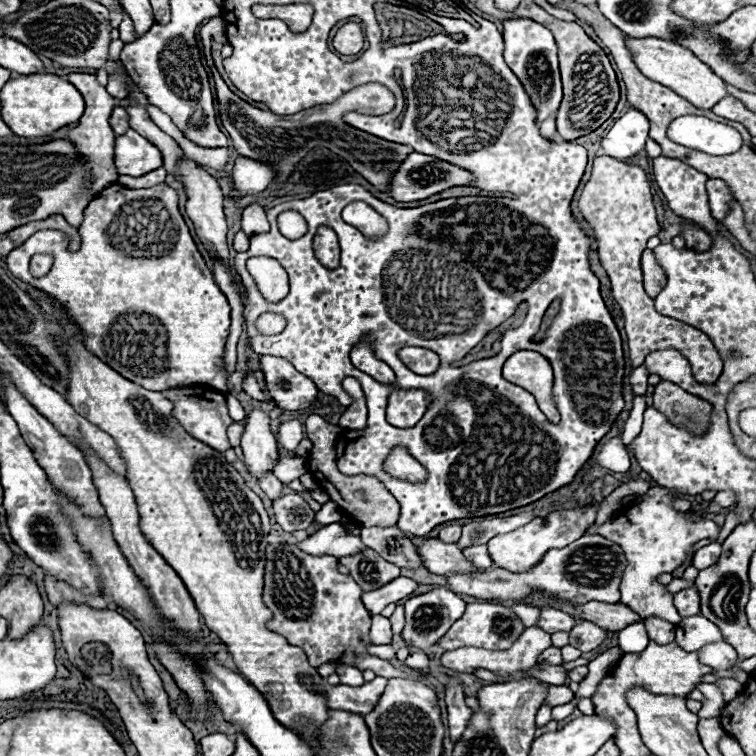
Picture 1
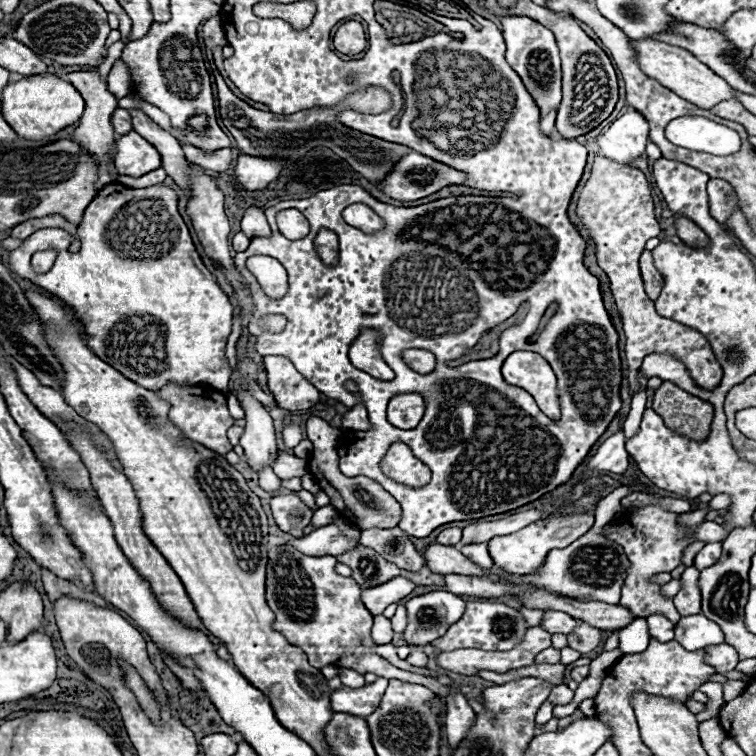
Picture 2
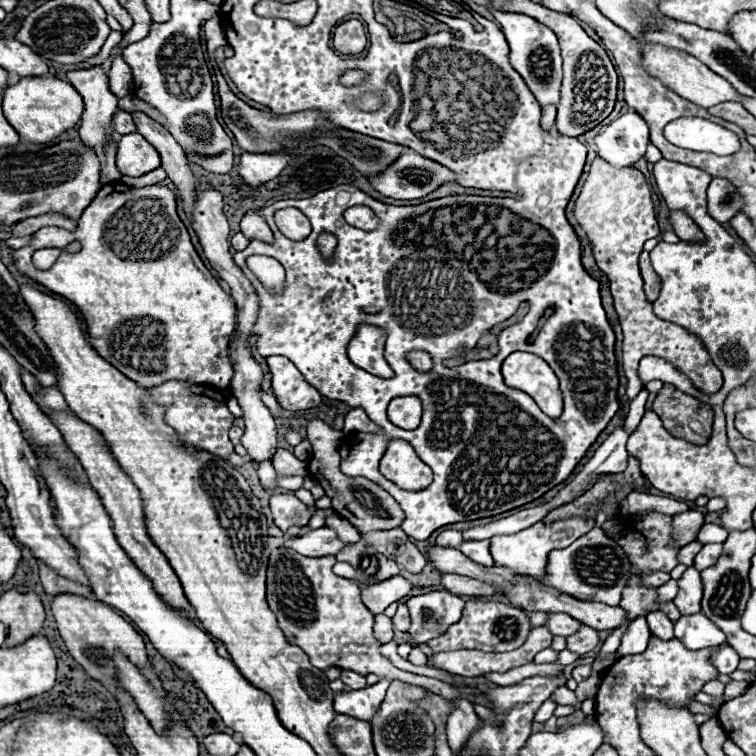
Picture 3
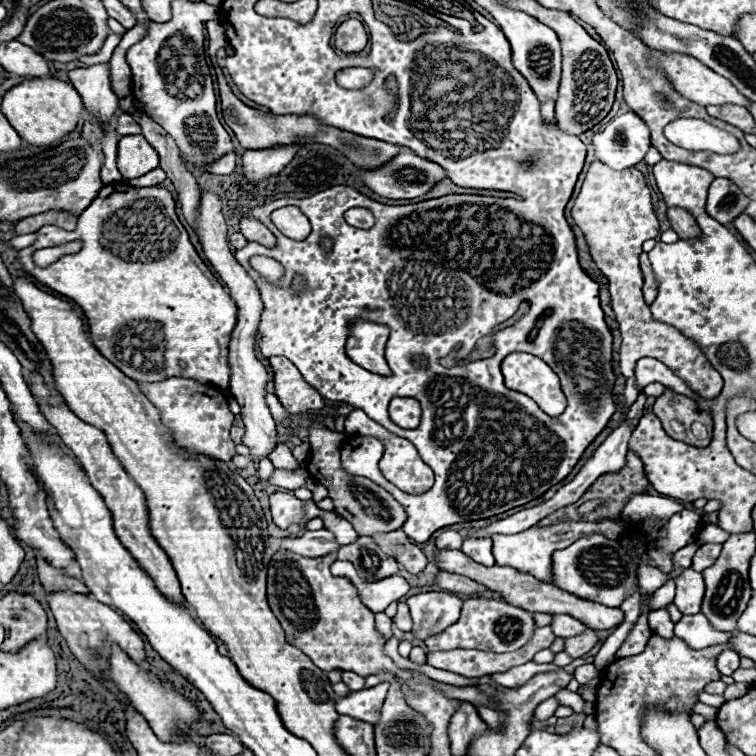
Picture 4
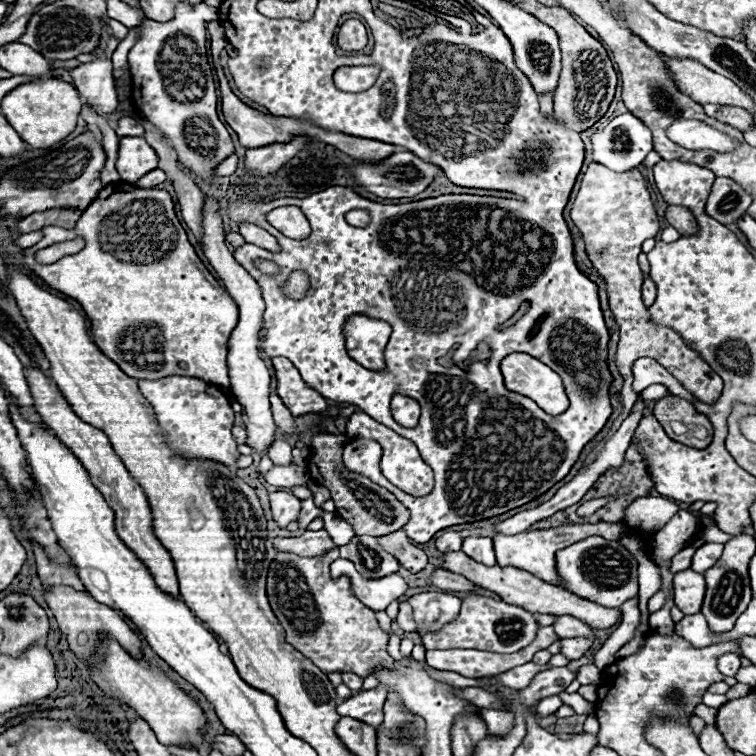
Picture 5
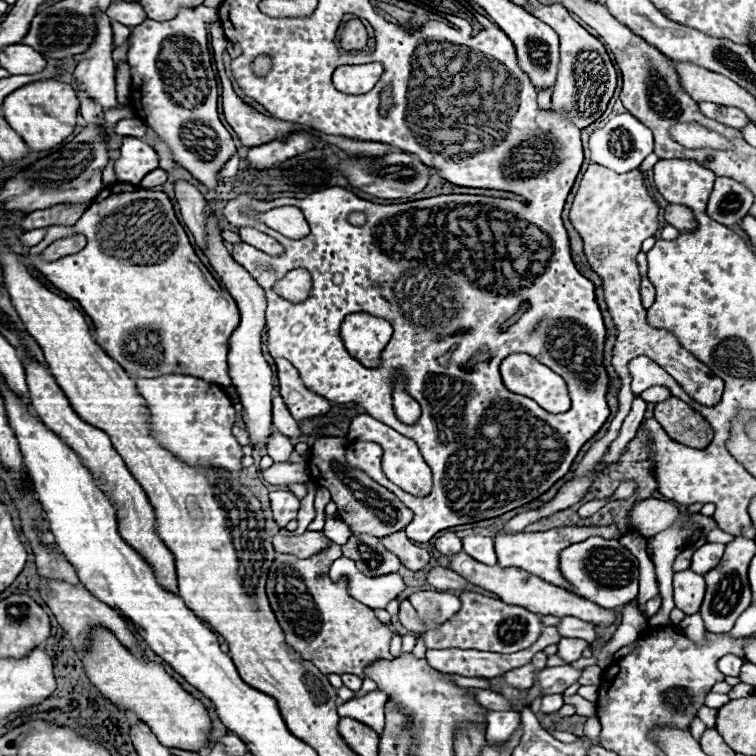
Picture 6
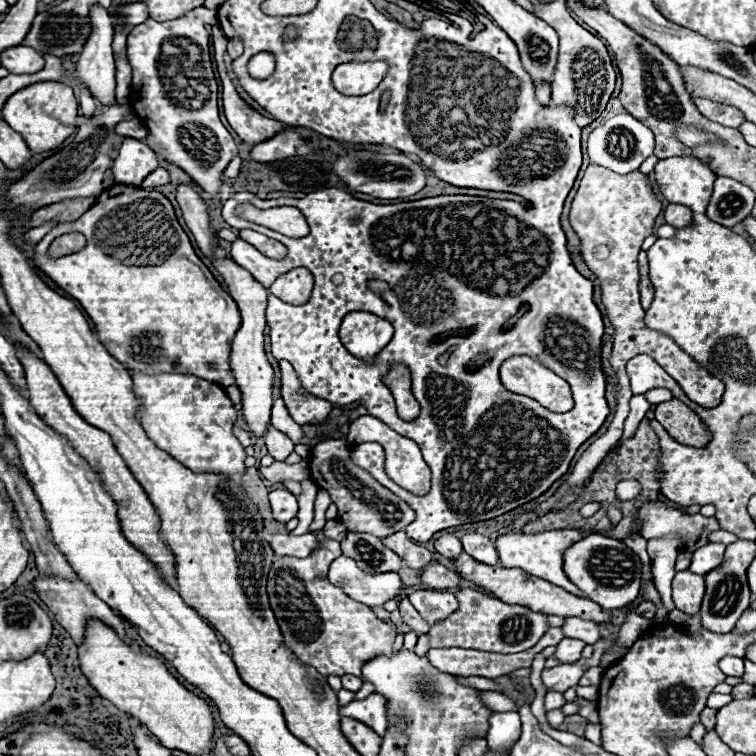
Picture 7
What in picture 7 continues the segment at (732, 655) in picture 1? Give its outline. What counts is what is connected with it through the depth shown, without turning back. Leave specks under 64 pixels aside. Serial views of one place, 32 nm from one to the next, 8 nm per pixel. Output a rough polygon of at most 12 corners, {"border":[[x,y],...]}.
{"border":[[736,656],[720,660],[720,670],[726,676],[740,678],[744,660]]}

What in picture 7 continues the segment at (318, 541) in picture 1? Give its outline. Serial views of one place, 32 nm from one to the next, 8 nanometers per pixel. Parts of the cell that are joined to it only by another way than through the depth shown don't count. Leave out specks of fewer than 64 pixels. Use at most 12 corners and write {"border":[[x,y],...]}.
{"border":[[312,532],[302,536],[274,534],[276,556],[306,558],[318,546]]}

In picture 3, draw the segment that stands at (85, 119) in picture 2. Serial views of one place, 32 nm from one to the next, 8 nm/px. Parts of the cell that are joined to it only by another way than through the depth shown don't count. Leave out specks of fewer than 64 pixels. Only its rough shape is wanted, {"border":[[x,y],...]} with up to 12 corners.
{"border":[[102,66],[72,70],[86,106],[78,138],[102,154],[118,98]]}

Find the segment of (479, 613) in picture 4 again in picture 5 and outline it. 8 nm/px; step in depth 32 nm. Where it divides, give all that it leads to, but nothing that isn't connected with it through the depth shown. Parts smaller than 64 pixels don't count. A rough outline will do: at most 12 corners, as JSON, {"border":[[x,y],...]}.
{"border":[[468,592],[458,618],[422,638],[426,650],[510,654],[538,620],[520,606]]}

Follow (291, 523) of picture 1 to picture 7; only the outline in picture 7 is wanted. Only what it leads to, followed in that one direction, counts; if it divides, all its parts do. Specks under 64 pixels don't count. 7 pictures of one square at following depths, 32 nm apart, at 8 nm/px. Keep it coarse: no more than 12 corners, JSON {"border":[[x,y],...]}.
{"border":[[286,488],[270,492],[274,520],[296,518],[298,500]]}

